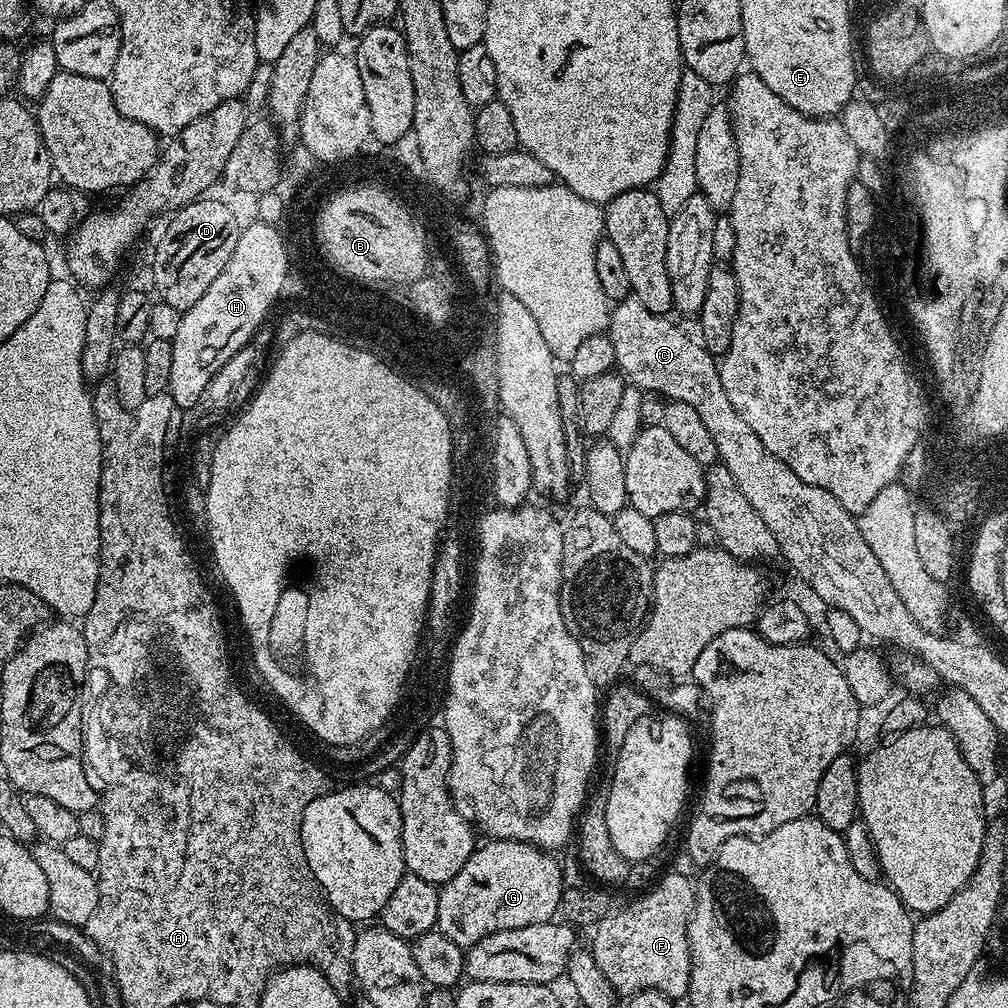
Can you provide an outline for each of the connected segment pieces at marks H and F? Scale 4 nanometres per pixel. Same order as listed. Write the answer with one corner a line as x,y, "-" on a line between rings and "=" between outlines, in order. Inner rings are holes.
255,223
239,229
230,262
222,266
222,274
214,278
210,290
206,290
190,310
183,312
178,322
178,334
174,334
171,341
174,359
170,361
167,391
177,409
194,407
211,379
251,339
249,332
261,331
261,323
279,298
284,280
289,279
290,273
284,268
287,256
280,228
=
672,872
657,882
653,892
625,908
617,907
595,925
590,944
593,962
606,976
617,997
627,998
651,988
673,1002
687,997
692,965
688,923
695,901
693,881

